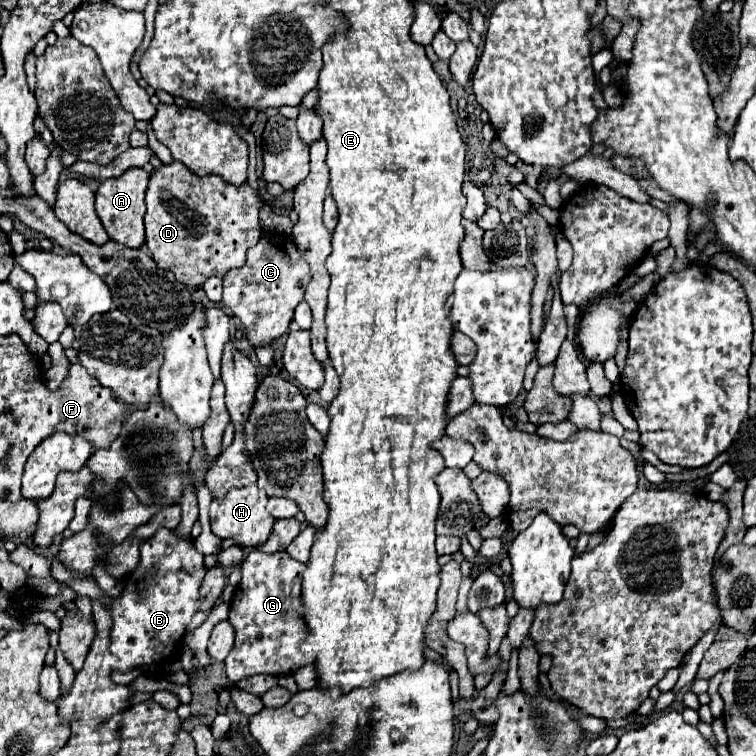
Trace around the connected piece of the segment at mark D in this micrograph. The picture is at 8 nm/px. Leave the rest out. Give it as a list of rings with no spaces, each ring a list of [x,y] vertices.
[[[171,162],[157,168],[149,178],[147,188],[147,214],[145,214],[145,232],[147,232],[147,248],[153,254],[153,260],[161,270],[169,270],[181,284],[187,286],[203,286],[209,276],[225,276],[231,268],[245,262],[245,252],[261,238],[259,210],[263,206],[261,196],[249,184],[227,184],[221,176],[195,176],[187,172],[183,164]]]

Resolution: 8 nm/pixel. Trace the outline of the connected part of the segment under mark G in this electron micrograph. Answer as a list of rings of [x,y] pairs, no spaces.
[[[251,550],[241,564],[241,584],[231,600],[229,622],[235,628],[235,646],[225,658],[227,678],[239,682],[255,674],[291,676],[295,670],[312,665],[317,658],[312,650],[309,630],[303,618],[301,574],[305,566],[287,552],[265,554]]]

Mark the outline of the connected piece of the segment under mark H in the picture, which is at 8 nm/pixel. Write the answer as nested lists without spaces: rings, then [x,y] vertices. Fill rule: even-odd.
[[[249,484],[243,488],[233,488],[231,492],[227,492],[227,496],[211,502],[209,518],[211,518],[213,534],[219,536],[221,540],[233,538],[243,548],[261,546],[269,538],[271,528],[275,524],[275,520],[271,520],[271,514],[267,512],[265,504],[267,504],[267,494],[263,490],[259,490],[255,484]]]

